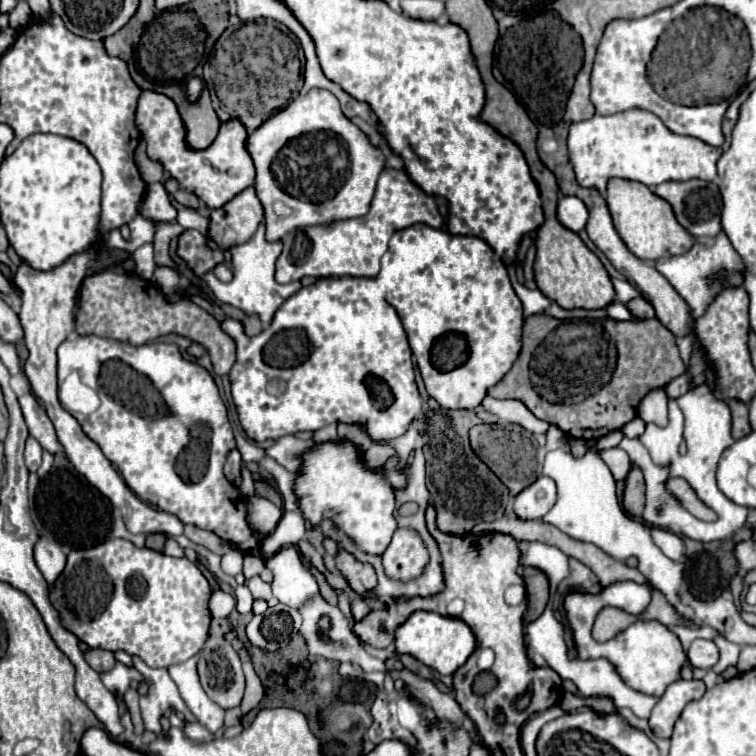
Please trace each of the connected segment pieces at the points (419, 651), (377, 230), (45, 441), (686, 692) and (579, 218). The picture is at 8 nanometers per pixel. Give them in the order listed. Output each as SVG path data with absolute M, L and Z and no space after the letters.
M414 611L394 631L394 653L412 655L414 659L428 665L432 671L440 675L452 675L458 667L466 663L474 649L476 649L474 633L464 621L454 617L442 617L432 611Z
M384 167L370 211L362 217L332 221L328 225L302 227L286 235L284 251L276 263L276 281L290 283L302 277L376 277L380 271L380 259L388 251L388 241L394 231L410 227L414 223L426 223L430 227L442 227L442 215L432 195L424 193L404 169Z
M26 393L22 397L18 397L20 401L20 407L22 407L22 413L24 413L24 419L26 419L26 425L28 425L28 431L34 439L38 439L38 443L52 455L56 455L62 445L56 437L56 431L54 431L54 425L52 421L48 419L46 411L38 405L36 397L32 393Z
M678 679L674 681L666 693L658 699L656 707L652 709L652 715L650 715L650 727L652 731L658 735L658 737L670 737L672 735L672 727L676 723L676 719L680 717L682 709L690 703L690 701L696 701L704 695L706 687L704 687L704 681L700 679L690 679L690 681L684 681L684 679Z
M562 197L558 201L558 221L570 231L578 233L586 227L588 209L578 197Z

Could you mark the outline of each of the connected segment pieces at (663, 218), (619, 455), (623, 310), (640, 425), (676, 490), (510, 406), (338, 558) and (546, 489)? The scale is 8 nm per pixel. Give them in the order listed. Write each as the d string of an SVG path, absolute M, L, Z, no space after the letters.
M610 179L608 191L606 191L606 203L608 203L608 209L610 209L610 215L612 215L618 235L628 245L628 249L644 261L656 261L662 257L682 255L696 241L674 219L674 211L670 207L670 203L666 203L662 197L654 195L642 183L634 183L628 179Z
M594 439L586 441L586 447L600 455L600 459L610 467L610 471L612 471L616 481L624 481L626 479L628 471L632 469L632 463L630 463L630 457L626 455L626 451L622 451L618 447L616 449L596 449L596 441Z
M618 301L608 303L608 305L606 305L606 313L608 313L612 319L616 319L616 321L630 321L630 319L634 319L632 313L628 311L628 307L626 307L624 303L618 303Z
M634 417L630 423L626 423L626 425L622 427L622 433L624 433L626 437L630 437L630 439L638 439L638 437L644 433L644 429L646 429L646 423L644 423L640 417Z
M670 479L670 483L666 483L666 489L678 499L678 503L682 503L682 507L686 507L694 517L702 519L702 521L714 521L717 519L716 513L712 509L708 509L692 491L692 487L684 481L684 479Z
M486 395L484 401L482 401L482 407L484 407L484 411L500 417L502 421L522 425L530 433L542 433L542 435L546 435L546 431L548 431L548 423L542 421L542 419L538 419L522 401L514 401L514 399L500 401L500 399L494 399L494 397Z
M326 537L324 539L324 549L326 553L336 561L336 567L338 571L344 575L344 579L348 581L348 585L356 591L356 593L366 593L368 589L374 589L376 587L376 573L374 569L370 567L370 563L362 563L362 561L356 561L356 557L352 553L344 553L340 551L340 545Z
M538 477L514 499L514 513L520 519L542 519L556 503L556 483L550 477Z

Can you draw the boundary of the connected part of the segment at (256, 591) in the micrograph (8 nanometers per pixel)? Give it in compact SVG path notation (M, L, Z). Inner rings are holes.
M252 577L246 581L246 584L254 599L270 599L272 597L270 585L266 581L262 581L260 577Z

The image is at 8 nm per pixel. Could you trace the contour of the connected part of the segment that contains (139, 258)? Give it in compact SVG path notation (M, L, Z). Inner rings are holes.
M144 243L142 247L138 247L132 253L132 257L136 261L136 275L142 277L142 279L146 279L146 281L152 281L152 276L156 268L153 244Z

